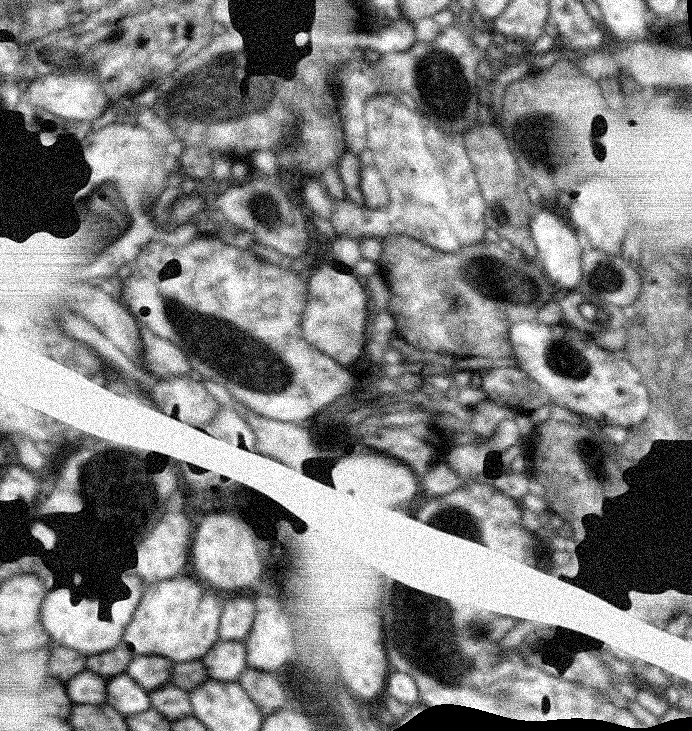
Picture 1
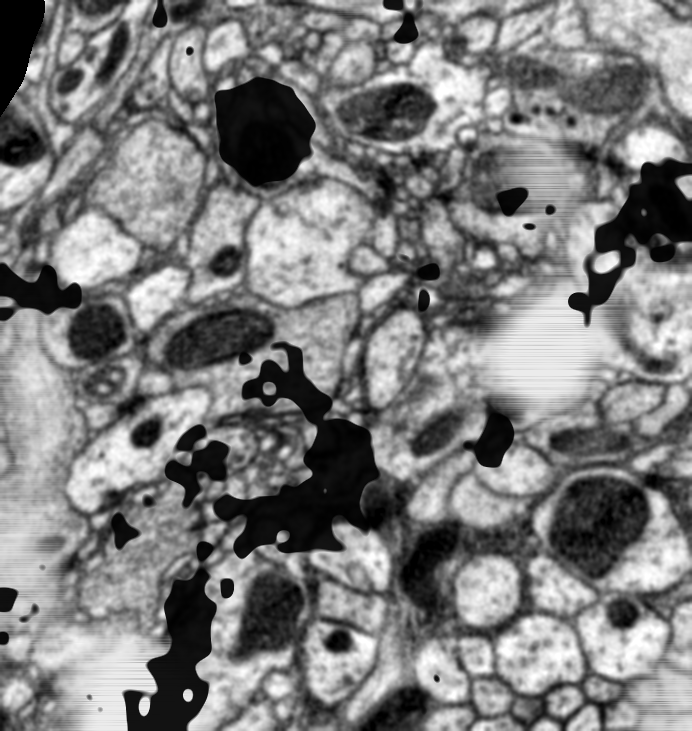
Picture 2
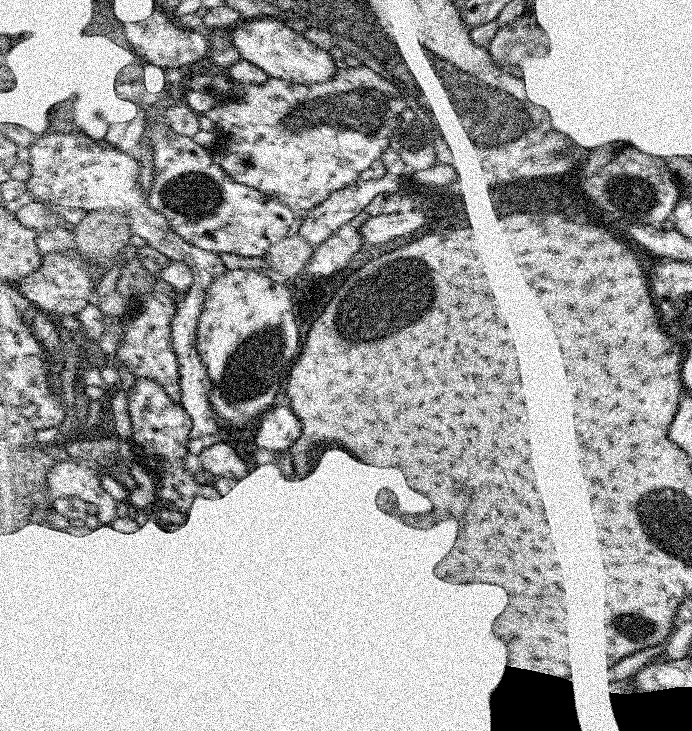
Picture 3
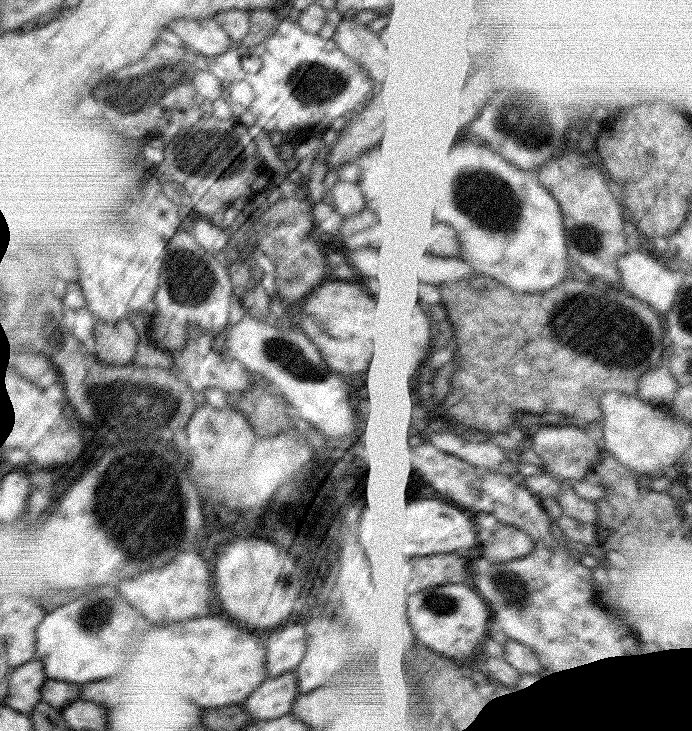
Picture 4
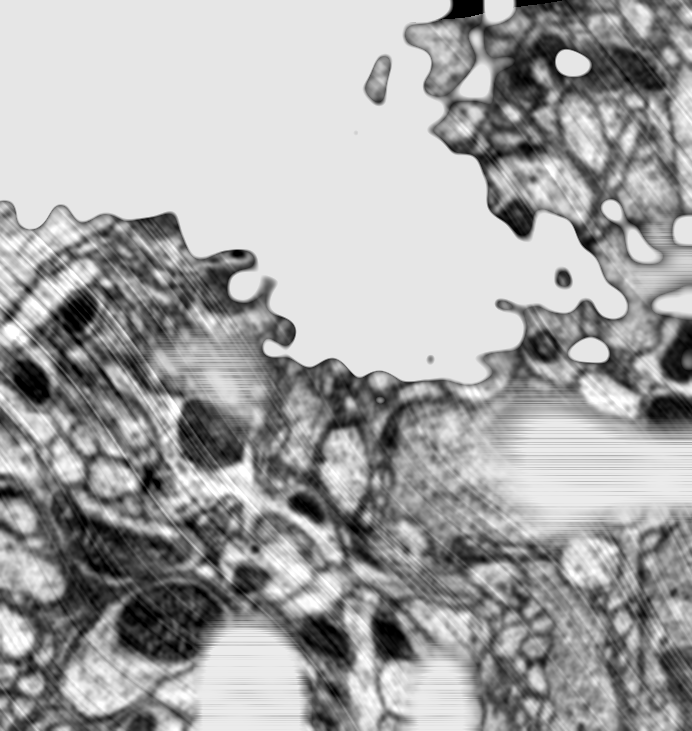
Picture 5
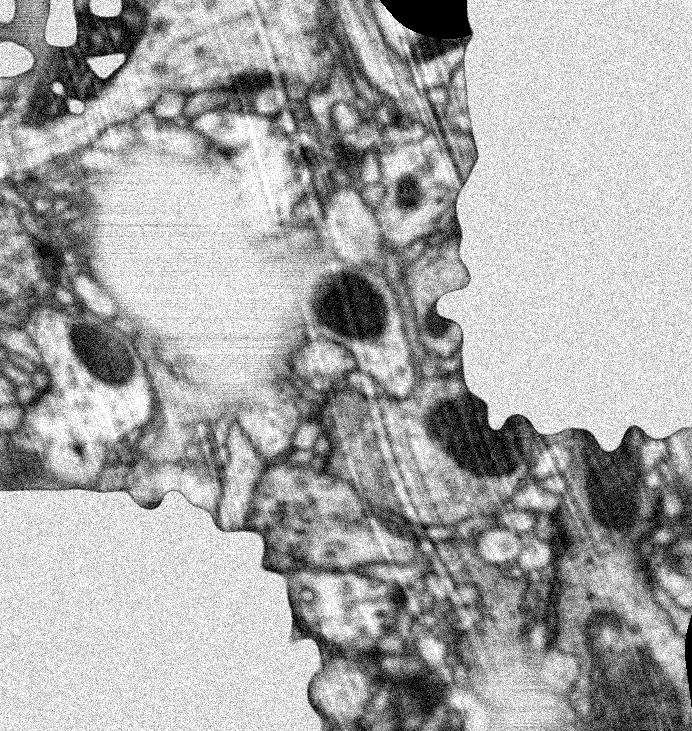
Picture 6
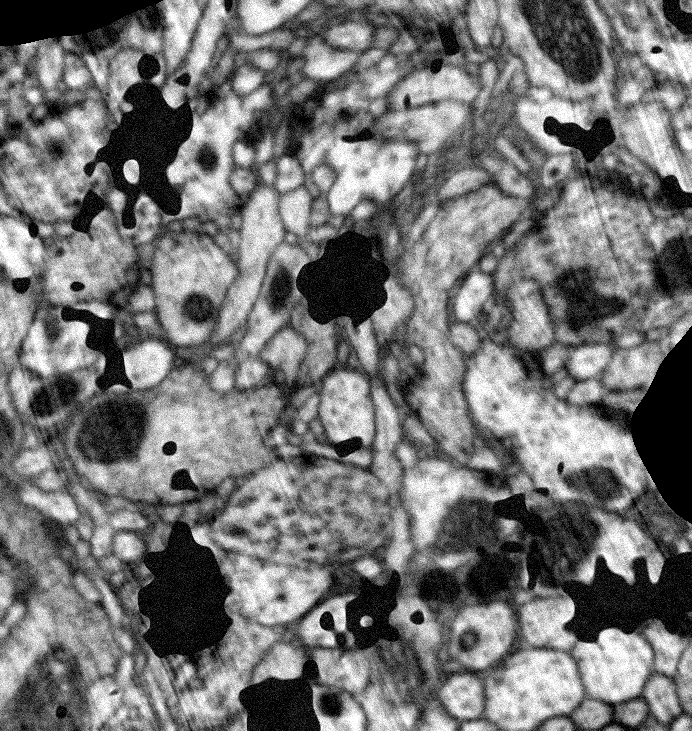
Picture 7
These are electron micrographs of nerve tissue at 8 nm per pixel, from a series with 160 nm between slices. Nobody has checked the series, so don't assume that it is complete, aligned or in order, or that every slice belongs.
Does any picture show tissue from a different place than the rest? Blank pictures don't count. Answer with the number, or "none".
3

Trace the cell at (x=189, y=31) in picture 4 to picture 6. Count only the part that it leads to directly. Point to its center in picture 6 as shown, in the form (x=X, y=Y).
(x=181, y=143)

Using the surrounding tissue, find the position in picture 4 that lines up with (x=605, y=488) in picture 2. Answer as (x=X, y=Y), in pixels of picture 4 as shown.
(x=131, y=466)

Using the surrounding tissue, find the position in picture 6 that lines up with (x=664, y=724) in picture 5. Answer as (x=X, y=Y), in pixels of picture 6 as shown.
(x=588, y=676)

